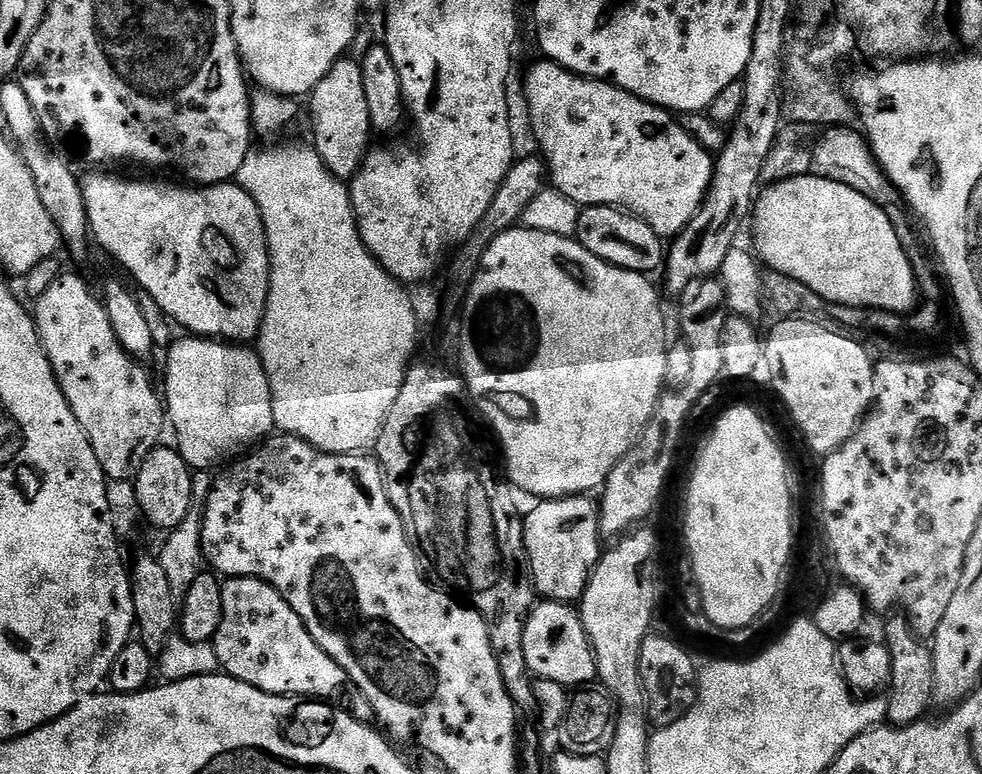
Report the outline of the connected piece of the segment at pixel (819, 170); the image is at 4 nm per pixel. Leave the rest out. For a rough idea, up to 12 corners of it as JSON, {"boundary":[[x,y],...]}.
{"boundary":[[829,127],[812,150],[815,175],[858,190],[885,213],[902,197],[867,139]]}

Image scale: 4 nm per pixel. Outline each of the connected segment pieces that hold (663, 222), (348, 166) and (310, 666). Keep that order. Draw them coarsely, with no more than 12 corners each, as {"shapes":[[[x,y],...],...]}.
{"shapes":[[[547,58],[524,80],[551,187],[676,237],[713,153],[667,108]],[[360,60],[314,86],[314,147],[351,181],[373,143]],[[222,584],[221,669],[328,702],[350,681],[270,586]]]}

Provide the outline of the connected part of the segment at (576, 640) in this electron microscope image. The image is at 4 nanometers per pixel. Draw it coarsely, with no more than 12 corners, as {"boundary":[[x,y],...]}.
{"boundary":[[537,603],[524,649],[533,677],[568,690],[597,679],[572,604]]}

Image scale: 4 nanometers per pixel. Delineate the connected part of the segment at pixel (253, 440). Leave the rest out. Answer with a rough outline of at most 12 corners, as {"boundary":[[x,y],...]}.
{"boundary":[[191,334],[168,352],[175,447],[219,469],[274,432],[251,347]]}

